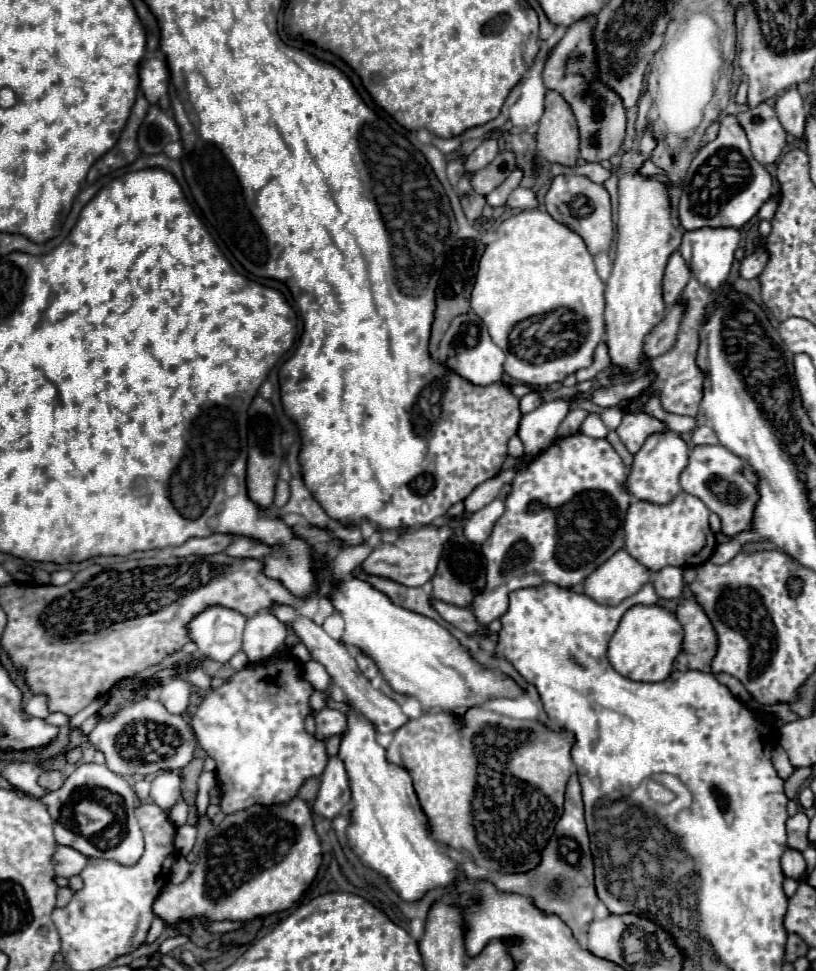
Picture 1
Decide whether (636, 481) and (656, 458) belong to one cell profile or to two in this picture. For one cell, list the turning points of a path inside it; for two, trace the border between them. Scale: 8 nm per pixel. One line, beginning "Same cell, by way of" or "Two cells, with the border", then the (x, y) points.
Same cell, by way of (635, 469)

